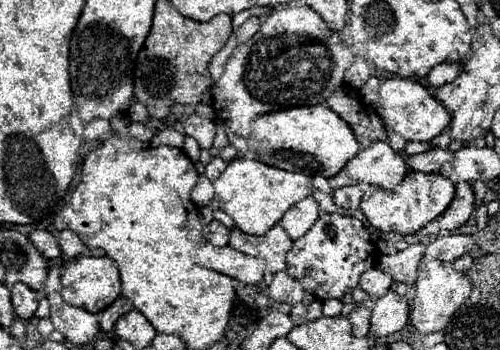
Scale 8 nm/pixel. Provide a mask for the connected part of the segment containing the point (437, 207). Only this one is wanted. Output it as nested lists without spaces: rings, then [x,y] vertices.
[[[410,171],[398,189],[384,189],[380,185],[370,185],[362,197],[360,209],[374,227],[382,231],[394,231],[398,235],[412,235],[432,219],[442,217],[454,195],[456,195],[454,183],[446,179],[442,173]]]

